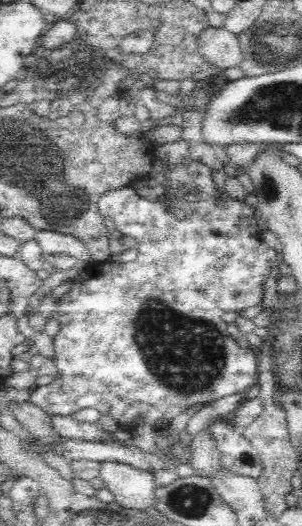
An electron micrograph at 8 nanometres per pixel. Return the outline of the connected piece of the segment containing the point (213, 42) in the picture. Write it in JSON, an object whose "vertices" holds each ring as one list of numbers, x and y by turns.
{"vertices":[[223,25,209,26,198,39,200,54,221,72,229,67,239,66,243,61,243,52,238,35,231,33]]}

